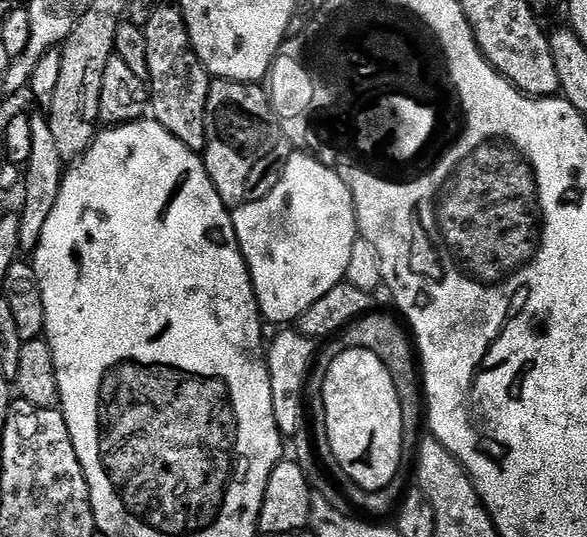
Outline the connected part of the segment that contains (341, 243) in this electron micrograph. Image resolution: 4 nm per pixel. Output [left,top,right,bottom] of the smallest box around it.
[231,153,359,325]

